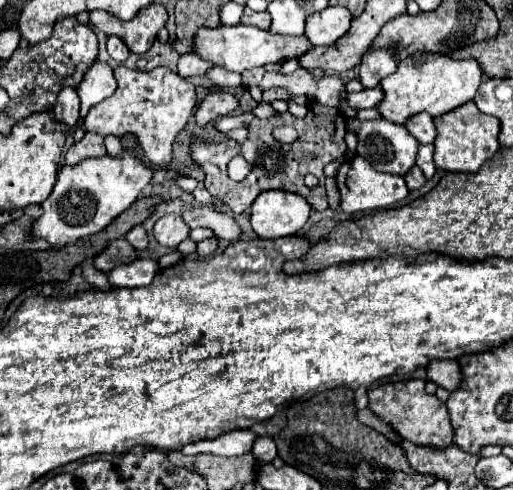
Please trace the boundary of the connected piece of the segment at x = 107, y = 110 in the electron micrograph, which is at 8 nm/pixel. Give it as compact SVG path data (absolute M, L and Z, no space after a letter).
M120 65L116 67L114 77L118 81L116 93L110 99L104 99L98 105L90 107L88 115L82 119L84 129L102 137L134 135L144 151L144 157L150 163L160 167L168 165L172 159L172 143L176 135L184 129L188 117L196 107L194 85L166 67L156 67L152 71L134 71Z

